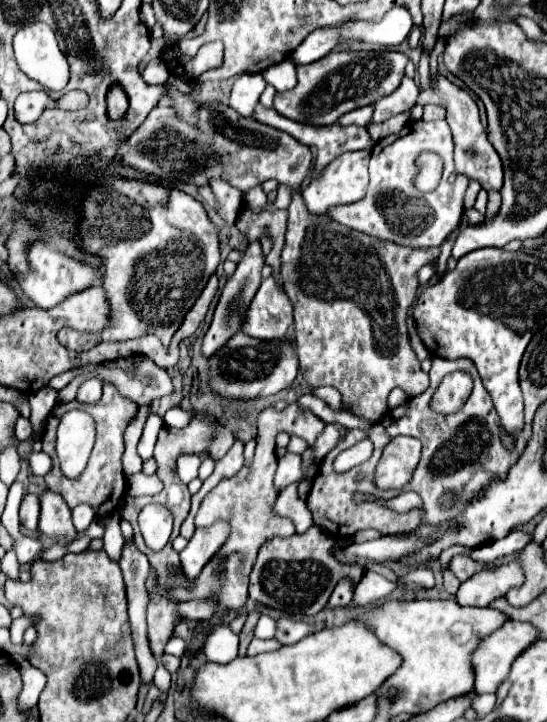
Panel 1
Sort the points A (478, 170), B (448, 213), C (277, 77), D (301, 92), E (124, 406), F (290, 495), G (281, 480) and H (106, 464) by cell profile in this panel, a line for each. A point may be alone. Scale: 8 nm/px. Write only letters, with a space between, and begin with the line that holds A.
A
B
C
D
E H
F
G

